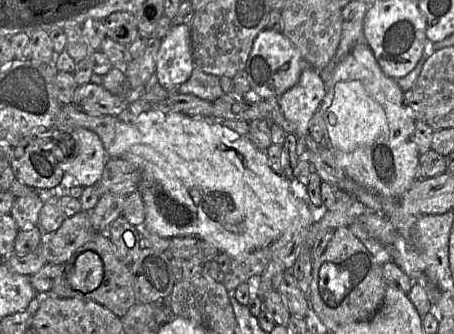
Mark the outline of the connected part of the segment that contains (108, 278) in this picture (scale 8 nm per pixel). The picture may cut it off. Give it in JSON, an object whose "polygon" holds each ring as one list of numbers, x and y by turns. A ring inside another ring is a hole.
{"polygon":[[96,232,91,240,76,250,75,255,64,264,64,272,56,280,50,293,60,298,79,298,94,301,109,309,119,318,122,318,130,307,137,303,134,292,134,275,131,267,120,260,115,245,104,232],[85,251,93,251,101,257,104,272,102,283,96,290,89,293,80,293,71,288,68,281,68,273,74,265,77,255]]}

